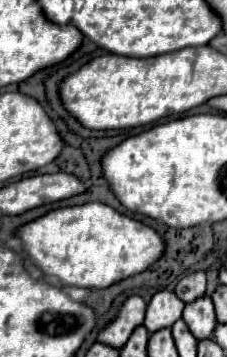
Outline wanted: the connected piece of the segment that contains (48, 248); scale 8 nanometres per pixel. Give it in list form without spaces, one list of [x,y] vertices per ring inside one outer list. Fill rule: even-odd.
[[[85,203],[75,207],[63,207],[57,211],[49,211],[47,215],[39,217],[37,221],[31,221],[19,229],[19,235],[25,243],[25,253],[35,263],[45,277],[53,277],[59,285],[77,285],[77,287],[89,287],[89,289],[105,289],[111,287],[127,277],[139,275],[147,271],[155,261],[161,259],[165,253],[165,239],[149,225],[119,213],[117,209],[105,205],[105,203]]]

